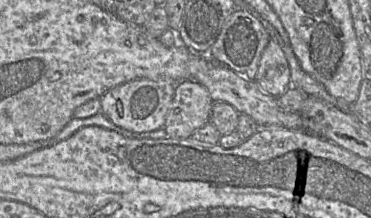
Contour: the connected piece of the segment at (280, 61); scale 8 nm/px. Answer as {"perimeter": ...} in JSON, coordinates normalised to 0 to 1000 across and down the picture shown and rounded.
{"perimeter":[[[730,174],[714,216],[690,344],[701,404],[739,440],[757,440],[782,394],[782,307],[755,193]]]}

